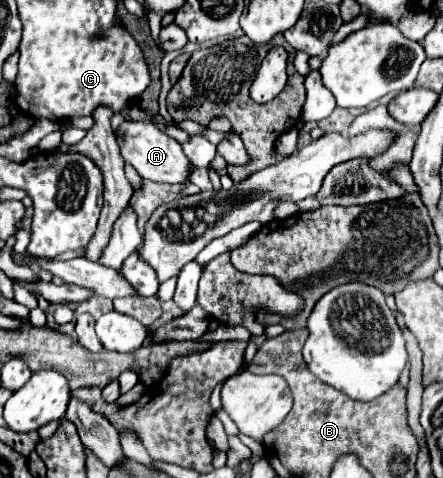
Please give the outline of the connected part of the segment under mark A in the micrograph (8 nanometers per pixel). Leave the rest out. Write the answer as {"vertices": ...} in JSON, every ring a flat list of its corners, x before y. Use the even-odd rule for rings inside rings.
{"vertices":[[124,121,118,129,118,145,124,161,130,163,144,179,158,183,186,183,190,179,190,159,184,157,182,145,152,123]]}

